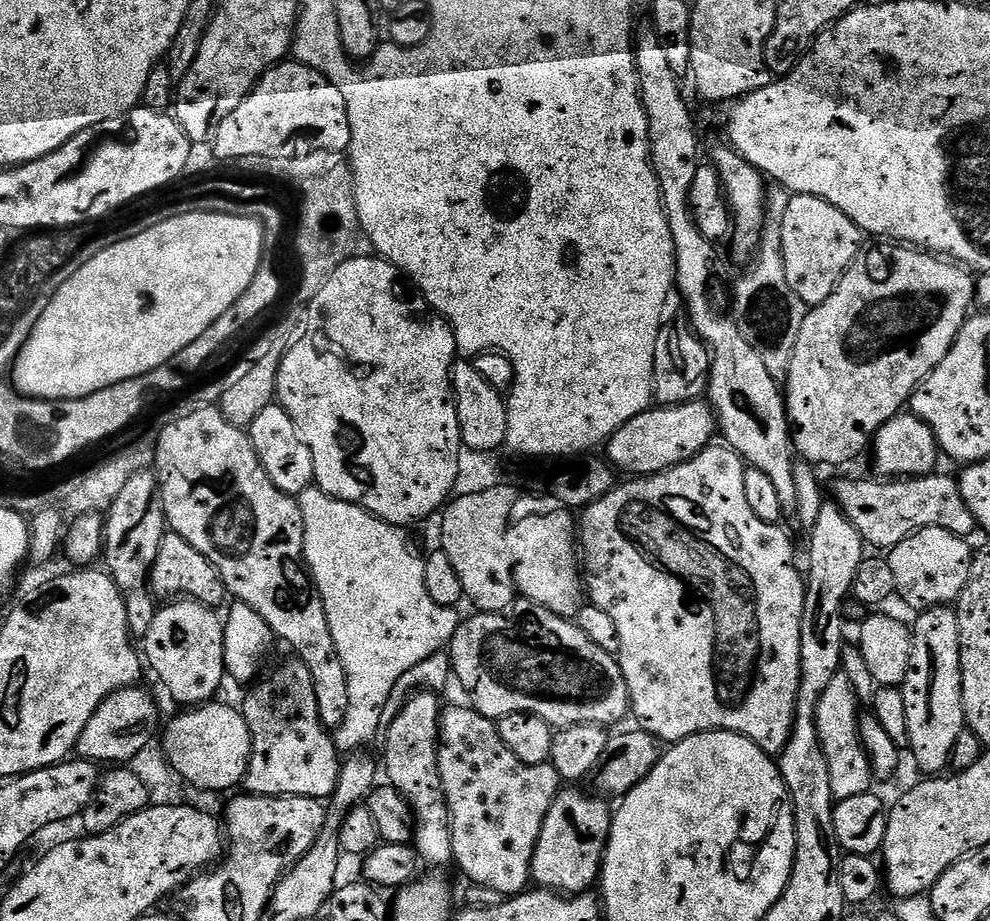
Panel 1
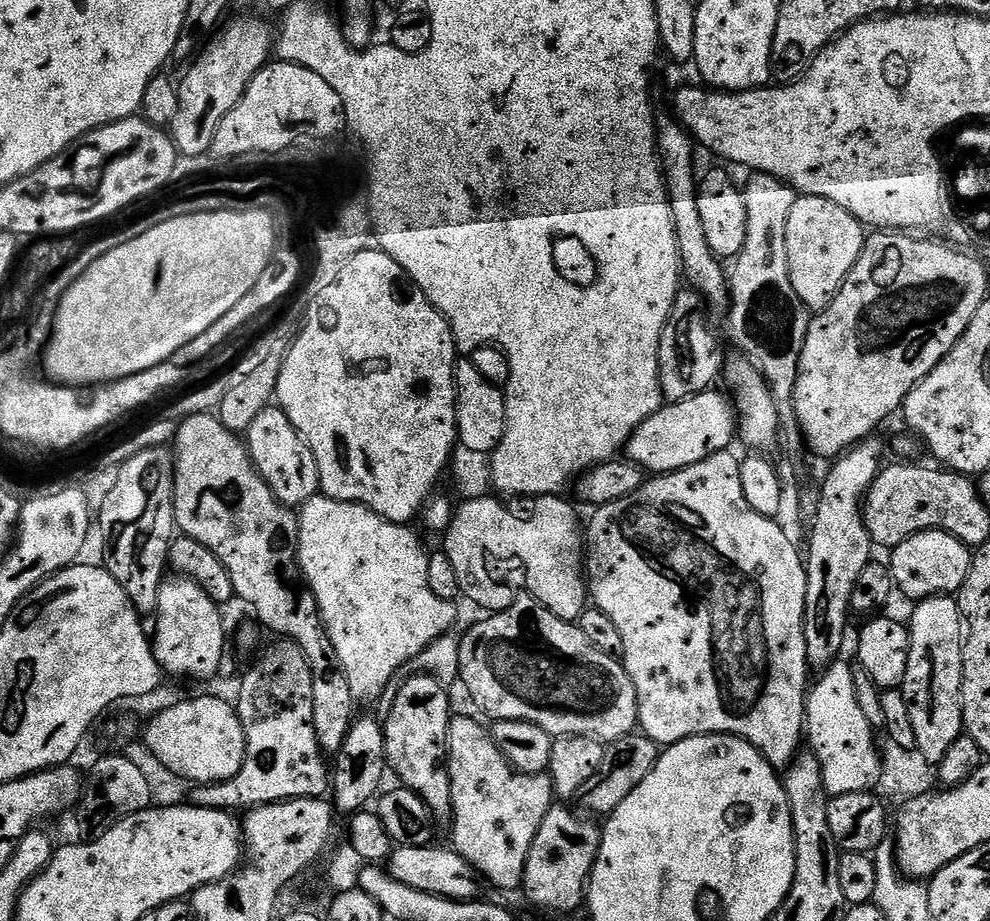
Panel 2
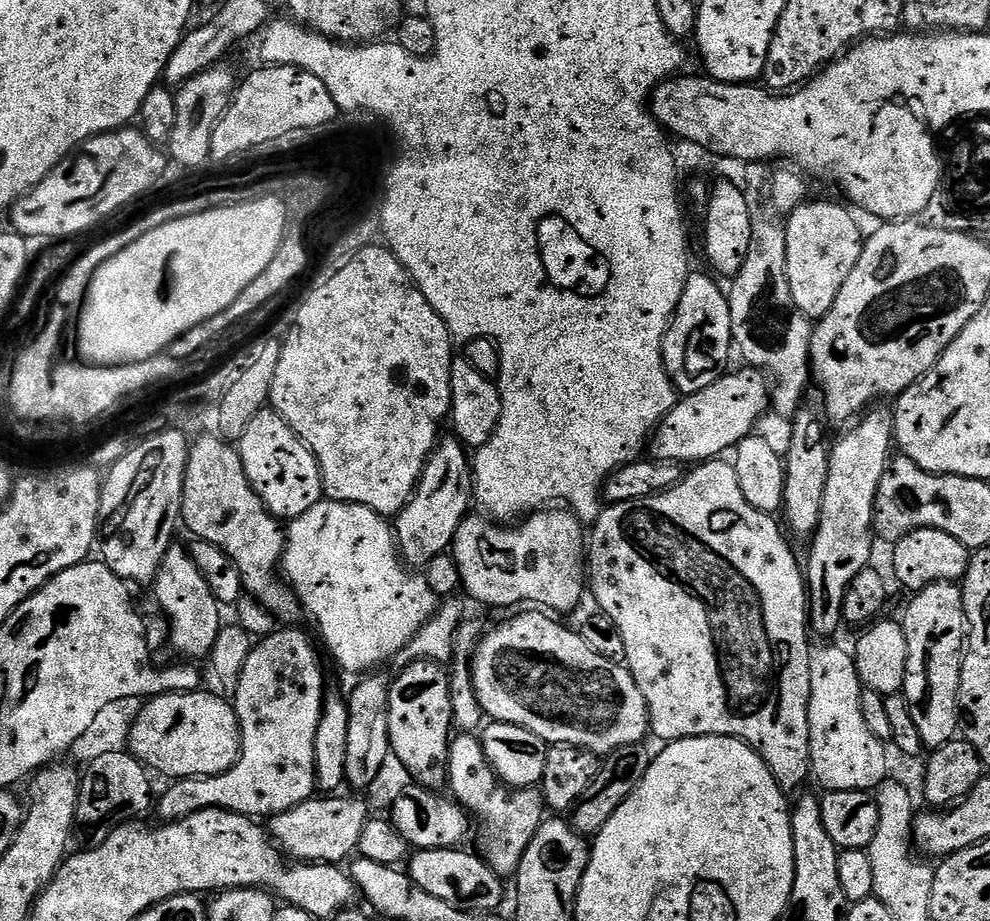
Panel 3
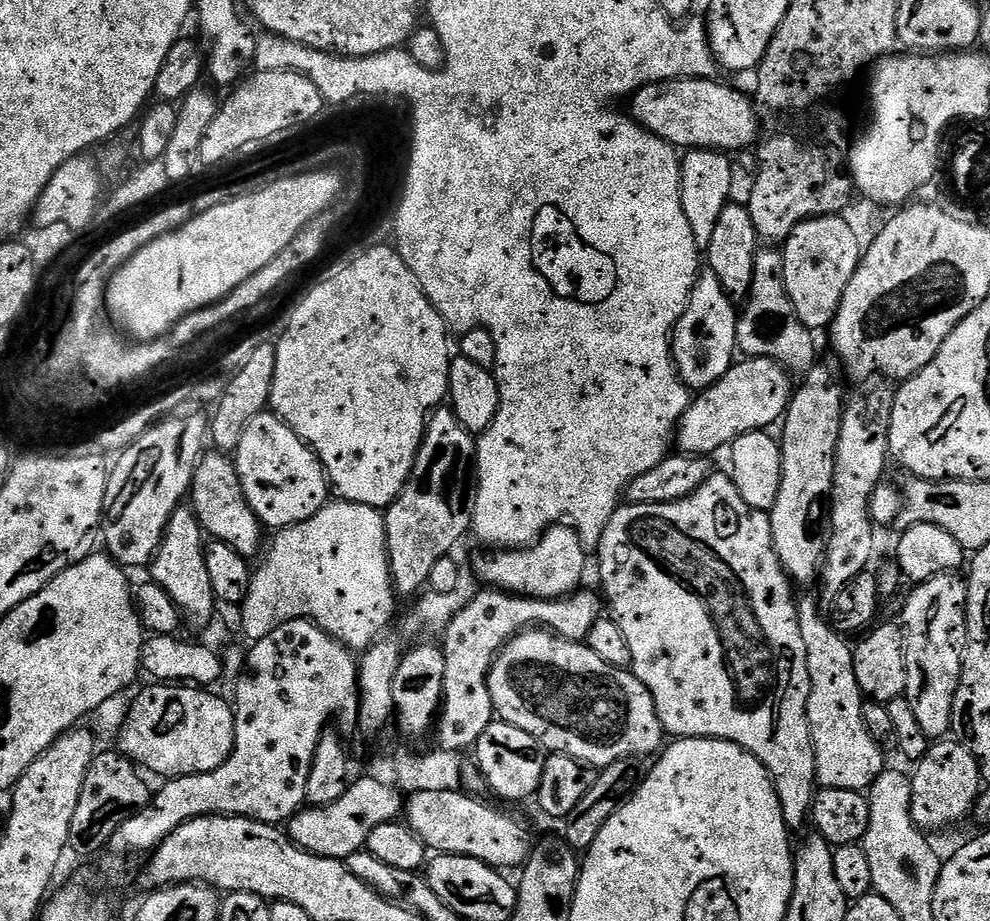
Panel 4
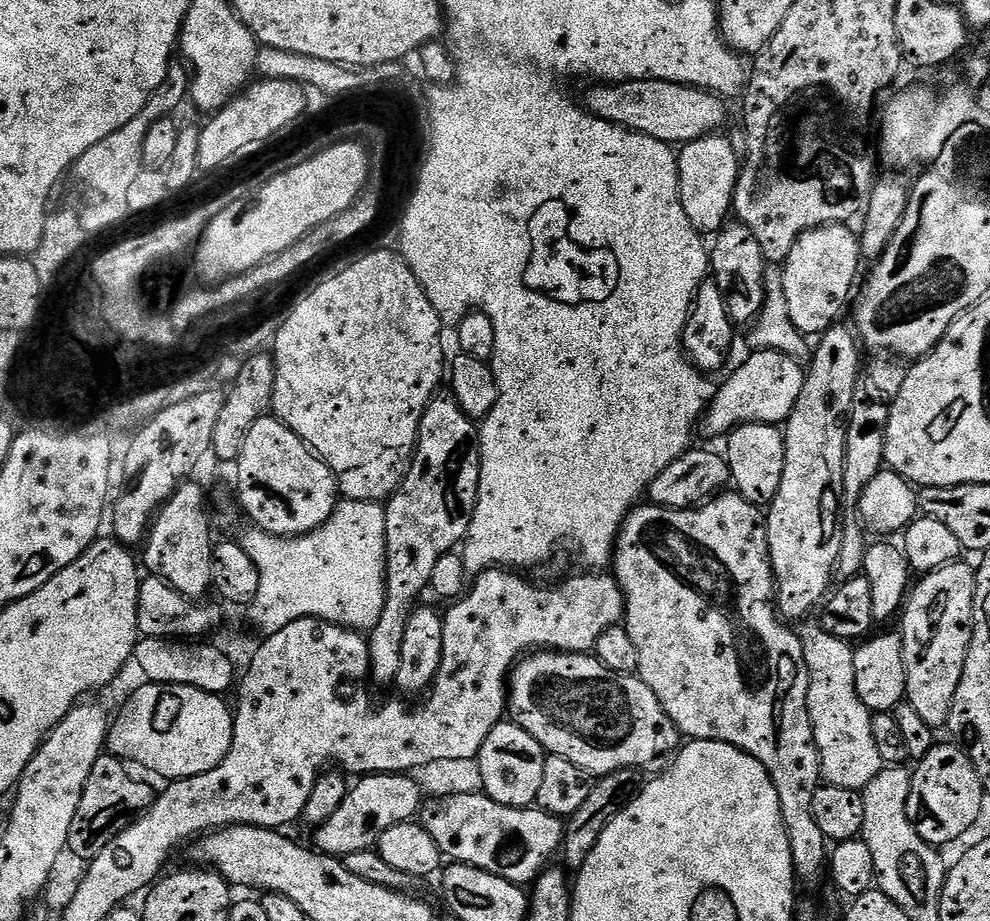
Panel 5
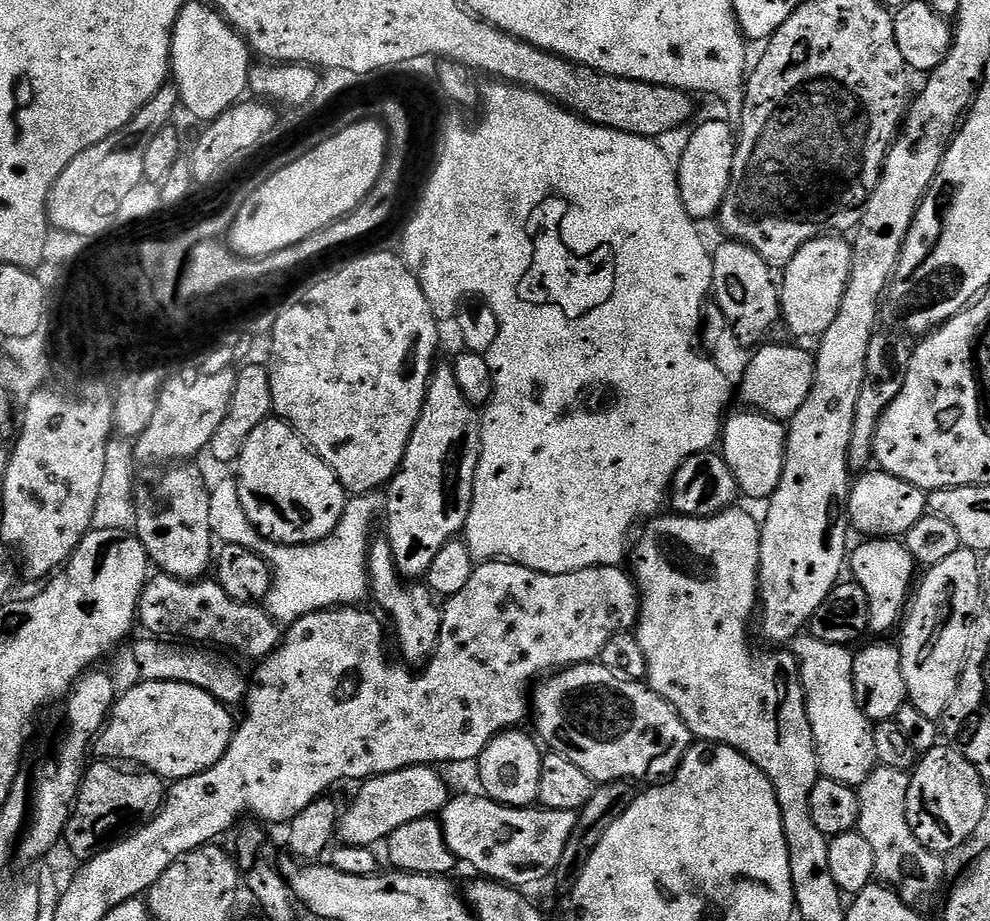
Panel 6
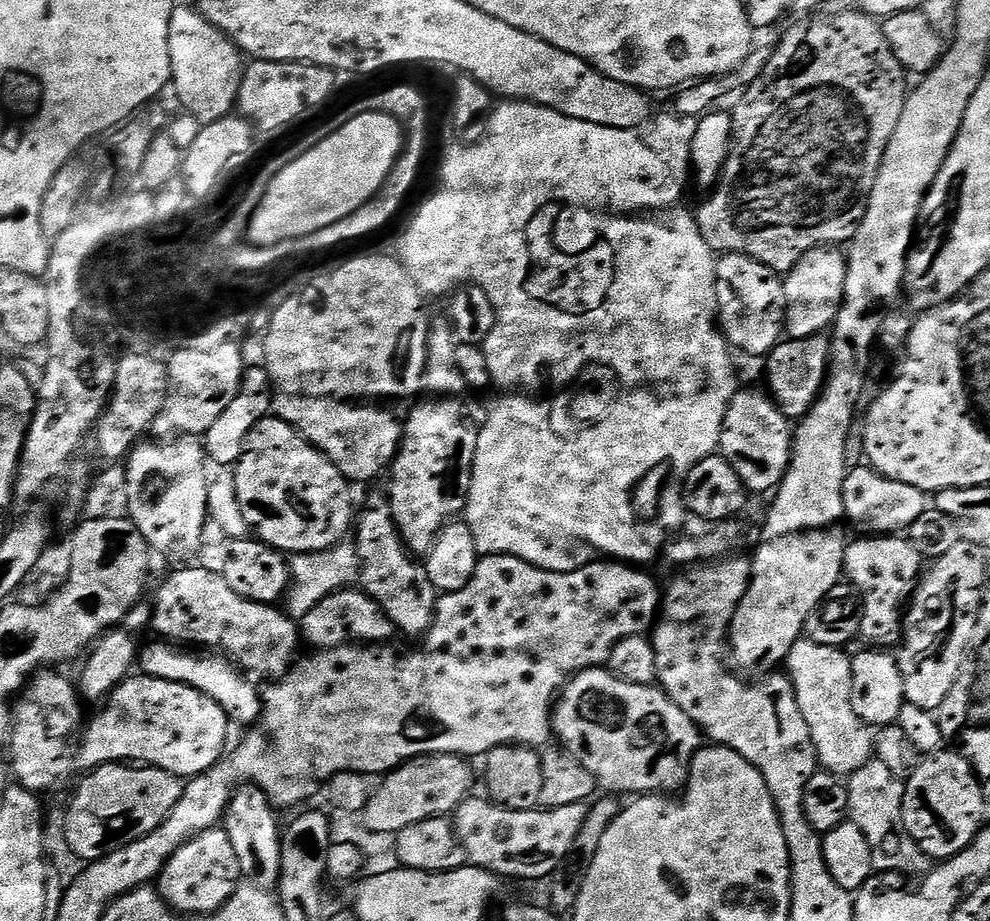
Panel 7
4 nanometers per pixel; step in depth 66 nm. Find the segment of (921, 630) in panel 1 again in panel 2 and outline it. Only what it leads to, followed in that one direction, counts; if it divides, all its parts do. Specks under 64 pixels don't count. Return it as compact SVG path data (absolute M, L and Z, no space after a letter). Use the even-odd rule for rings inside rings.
M951 595L931 596L913 608L916 609L912 612L912 620L907 621L910 650L902 691L914 726L916 750L936 766L964 732L960 687L964 681L966 625L959 603Z

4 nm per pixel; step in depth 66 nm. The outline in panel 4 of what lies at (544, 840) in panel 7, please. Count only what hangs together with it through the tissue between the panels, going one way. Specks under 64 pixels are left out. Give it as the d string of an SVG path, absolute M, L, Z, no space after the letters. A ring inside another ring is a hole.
M464 790L413 792L407 797L402 812L405 817L408 815L406 823L424 843L425 849L478 858L492 868L519 869L534 847L534 836L528 833L522 821L483 804L480 798Z

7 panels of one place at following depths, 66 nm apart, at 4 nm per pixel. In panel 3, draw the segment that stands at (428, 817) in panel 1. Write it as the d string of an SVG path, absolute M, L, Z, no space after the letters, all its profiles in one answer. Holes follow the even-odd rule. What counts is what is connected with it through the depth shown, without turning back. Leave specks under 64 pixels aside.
M414 661L391 677L389 698L389 746L406 766L419 787L440 790L446 784L448 746L454 735L450 672L443 663Z

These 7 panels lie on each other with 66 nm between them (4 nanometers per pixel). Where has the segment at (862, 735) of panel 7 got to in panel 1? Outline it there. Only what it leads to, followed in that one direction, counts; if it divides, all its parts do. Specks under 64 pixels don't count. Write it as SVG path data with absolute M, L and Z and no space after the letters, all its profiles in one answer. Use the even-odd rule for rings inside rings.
M847 683L832 684L822 694L822 702L818 702L818 738L822 742L822 750L826 754L826 766L830 766L830 790L833 801L854 798L854 794L866 794L872 791L874 777L867 752L859 738L858 701Z

